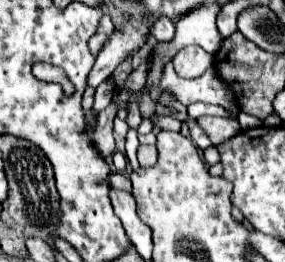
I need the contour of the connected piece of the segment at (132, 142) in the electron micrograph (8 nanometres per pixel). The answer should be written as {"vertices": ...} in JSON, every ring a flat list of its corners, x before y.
{"vertices":[[129,129,128,136,126,136,126,156,128,156,128,162,132,168,138,166,138,160,136,160,136,148,140,145,138,139,138,130]]}

